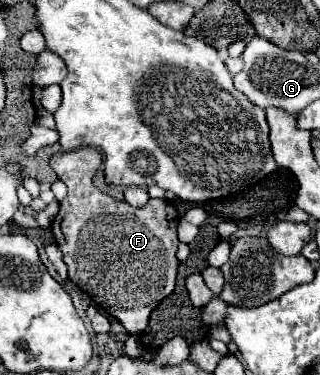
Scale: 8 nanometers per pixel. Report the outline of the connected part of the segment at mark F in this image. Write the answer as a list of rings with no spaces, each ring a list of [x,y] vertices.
[[[79,147],[75,151],[55,153],[49,161],[57,177],[67,185],[67,197],[59,201],[59,213],[51,223],[51,231],[57,239],[57,245],[63,251],[63,261],[69,267],[69,279],[81,287],[101,309],[115,317],[129,335],[141,335],[147,327],[151,311],[175,289],[179,261],[175,257],[179,239],[177,239],[177,211],[167,199],[149,199],[141,209],[131,207],[125,201],[117,201],[101,193],[93,185],[93,175],[101,165],[101,153],[91,147]]]

